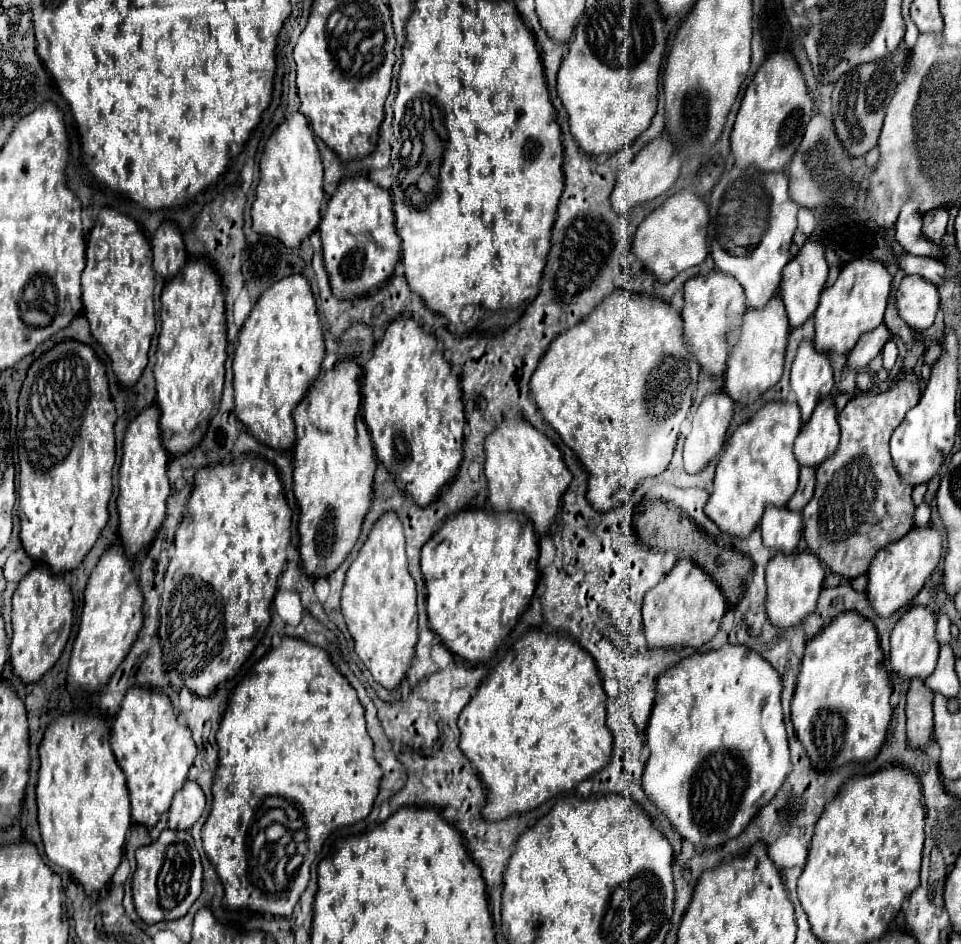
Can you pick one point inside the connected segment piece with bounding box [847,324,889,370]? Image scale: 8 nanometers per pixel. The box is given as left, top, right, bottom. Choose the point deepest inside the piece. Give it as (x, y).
(870, 344)

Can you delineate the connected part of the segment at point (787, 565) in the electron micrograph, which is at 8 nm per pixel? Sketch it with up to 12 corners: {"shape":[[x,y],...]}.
{"shape":[[809,552],[767,566],[767,618],[777,628],[817,608],[823,566]]}

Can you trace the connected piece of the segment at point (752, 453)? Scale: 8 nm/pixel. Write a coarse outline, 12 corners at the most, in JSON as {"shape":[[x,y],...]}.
{"shape":[[795,402],[765,404],[721,454],[705,514],[747,538],[799,484]]}

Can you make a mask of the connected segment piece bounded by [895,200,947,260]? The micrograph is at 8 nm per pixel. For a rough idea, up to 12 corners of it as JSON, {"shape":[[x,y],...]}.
{"shape":[[907,200],[895,240],[905,252],[945,260],[939,244],[921,232],[917,202]]}

